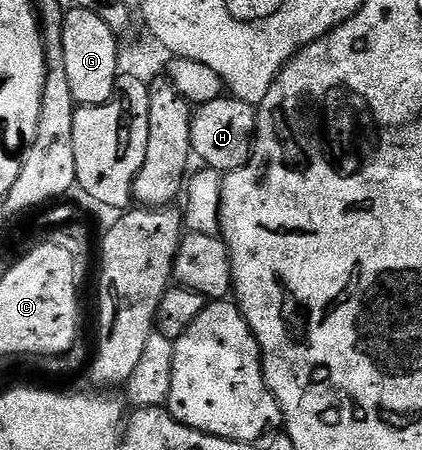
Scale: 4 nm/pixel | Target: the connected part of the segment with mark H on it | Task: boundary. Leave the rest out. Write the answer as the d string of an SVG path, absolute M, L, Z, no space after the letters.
M223 98L207 104L197 105L192 112L192 146L191 153L202 159L201 163L217 172L235 172L240 166L249 162L254 150L254 134L258 131L258 114L255 105Z

